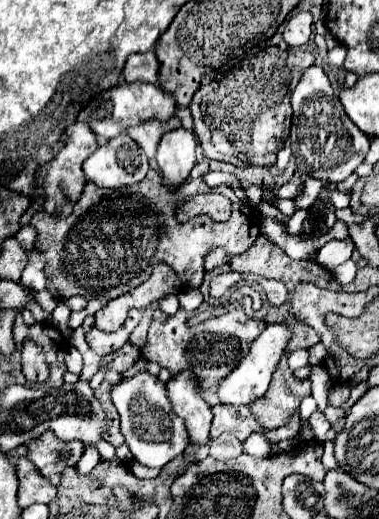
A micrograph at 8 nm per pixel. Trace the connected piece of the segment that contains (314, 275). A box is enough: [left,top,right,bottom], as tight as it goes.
[207,235,343,289]

